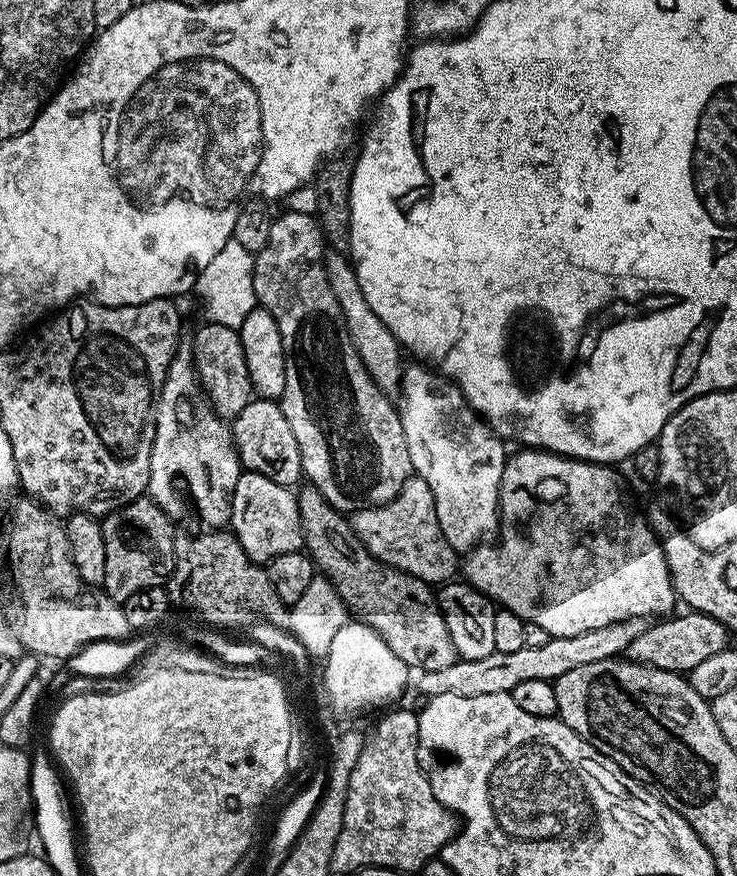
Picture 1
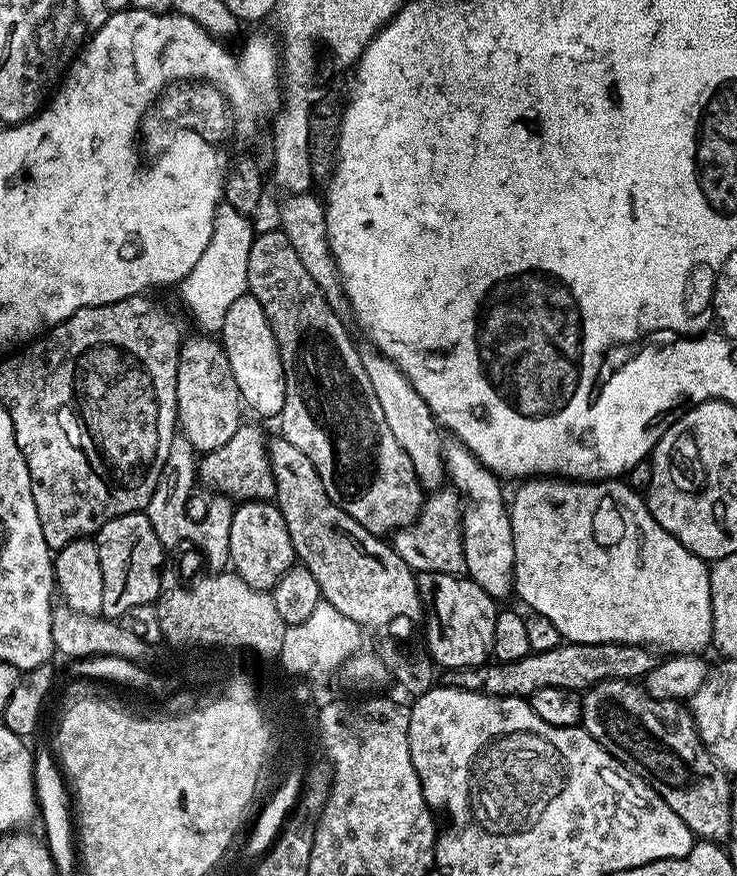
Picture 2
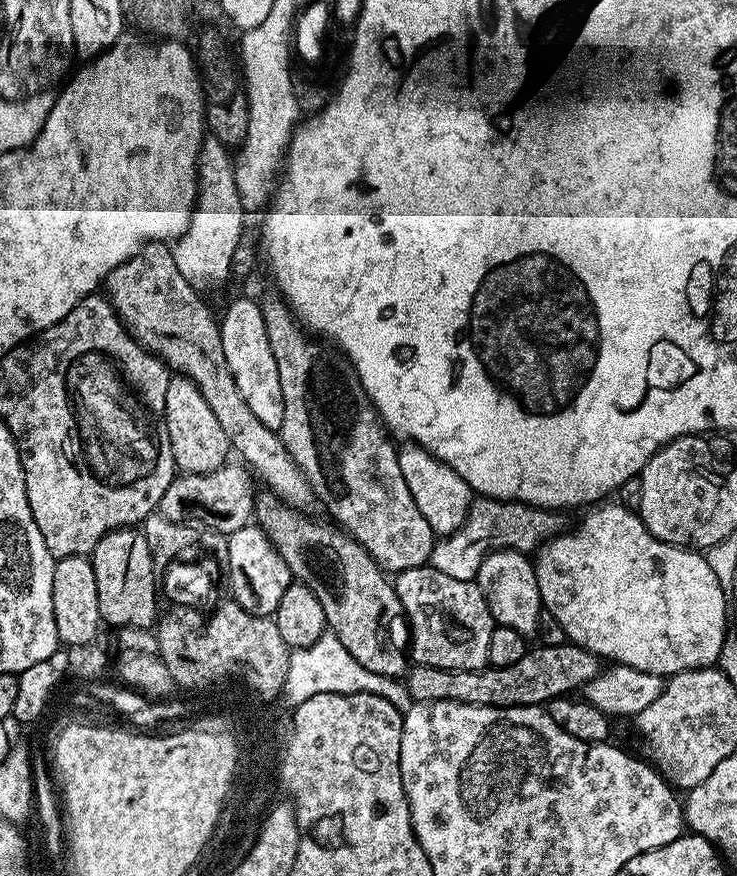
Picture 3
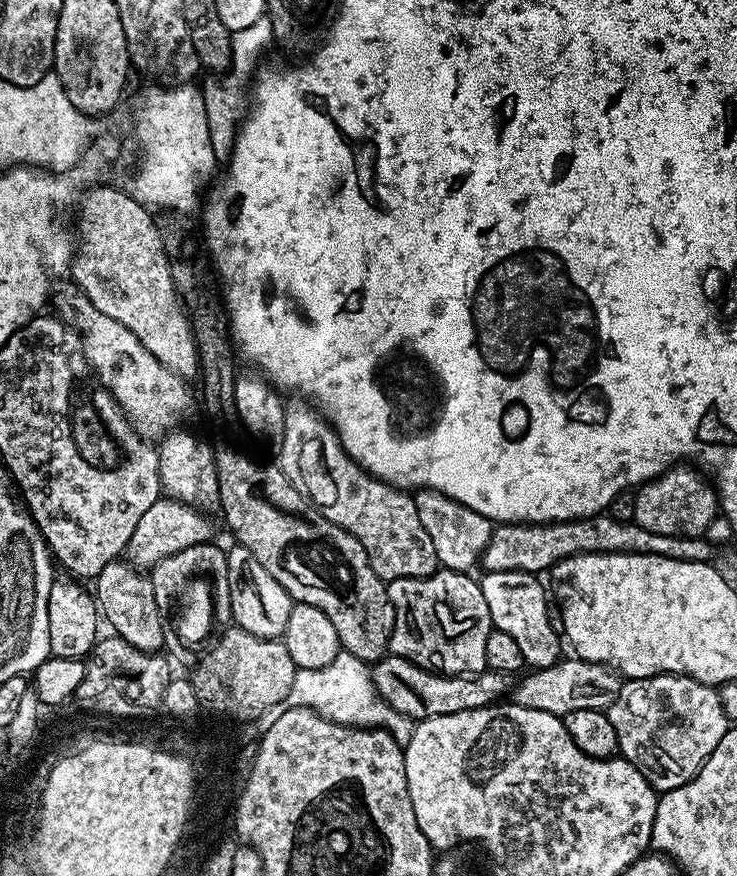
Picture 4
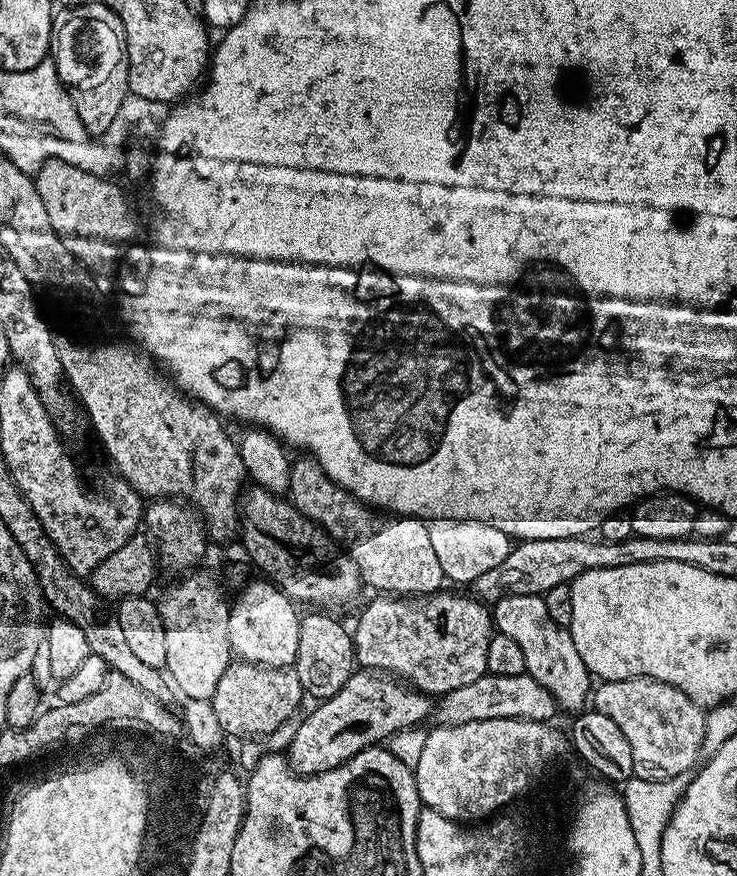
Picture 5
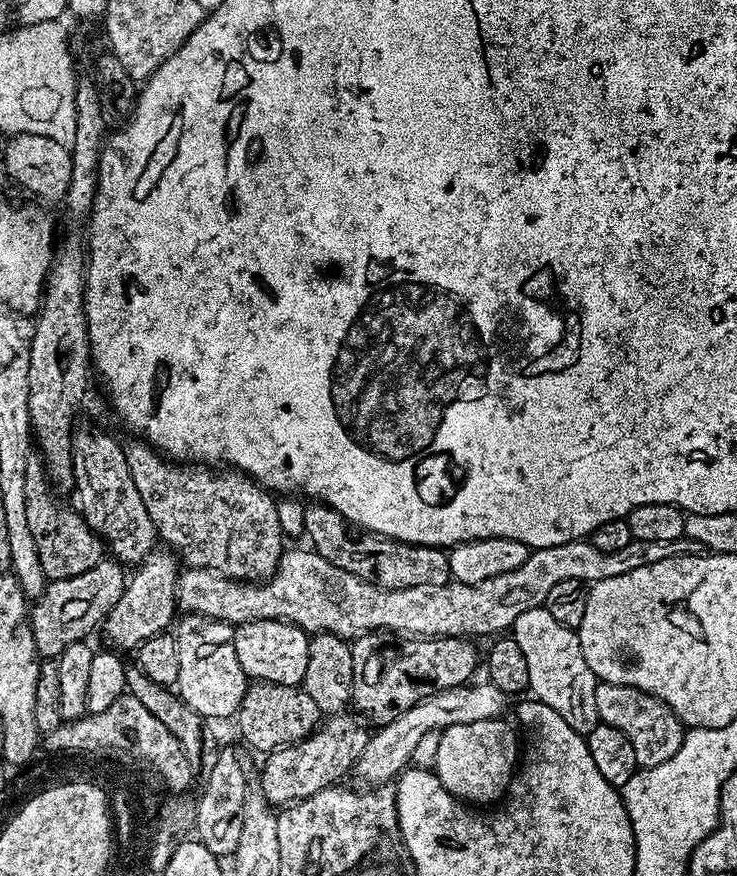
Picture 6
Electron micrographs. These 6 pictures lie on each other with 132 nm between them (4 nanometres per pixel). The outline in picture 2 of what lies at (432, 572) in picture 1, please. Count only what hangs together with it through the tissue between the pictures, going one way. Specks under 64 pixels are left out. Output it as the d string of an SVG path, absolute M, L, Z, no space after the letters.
M451 487L433 491L420 505L420 513L405 528L397 528L390 540L392 549L413 572L437 572L463 576L466 572L464 534L462 531L462 500Z

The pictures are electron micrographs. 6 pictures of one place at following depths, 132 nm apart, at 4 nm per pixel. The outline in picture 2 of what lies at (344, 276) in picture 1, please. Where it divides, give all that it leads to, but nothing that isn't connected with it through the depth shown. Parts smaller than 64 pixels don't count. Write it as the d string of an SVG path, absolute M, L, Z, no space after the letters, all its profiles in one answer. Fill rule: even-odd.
M311 191L298 192L291 197L289 204L285 203L280 210L279 231L290 238L290 246L294 246L294 254L302 261L302 266L310 270L310 278L318 282L318 290L322 290L322 298L330 302L330 310L342 318L349 315L348 299L346 290L342 286L342 274L338 270L338 262L330 250L330 242L326 234L326 214L321 197L312 196ZM361 343L359 349L362 366L366 366L366 378L370 378L370 386L378 398L378 406L382 406L382 415L390 425L398 446L402 446L402 450L406 452L406 458L410 458L421 488L439 490L445 487L446 473L444 471L444 449L442 439L440 440L441 433L438 431L436 419L432 417L432 411L426 406L422 394L418 394L414 386L410 386L410 380L406 378L406 374L402 374L400 367L390 358L383 356L373 344Z

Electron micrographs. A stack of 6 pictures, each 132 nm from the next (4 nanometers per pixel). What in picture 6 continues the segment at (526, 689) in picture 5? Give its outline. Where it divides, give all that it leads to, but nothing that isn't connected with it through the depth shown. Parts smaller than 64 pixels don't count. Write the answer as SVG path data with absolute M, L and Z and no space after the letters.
M481 682L477 688L461 686L447 688L445 692L433 692L427 700L410 706L403 716L394 718L394 722L381 724L369 735L366 750L362 750L360 761L356 763L354 776L361 780L364 786L379 786L389 783L399 777L405 768L412 764L414 746L418 746L418 738L427 732L435 732L456 723L477 722L479 719L494 719L506 703L503 692L487 682Z

